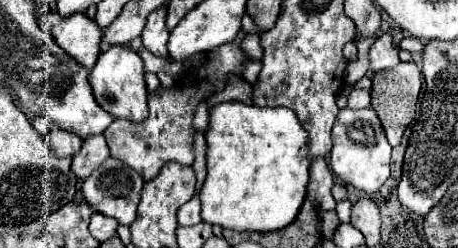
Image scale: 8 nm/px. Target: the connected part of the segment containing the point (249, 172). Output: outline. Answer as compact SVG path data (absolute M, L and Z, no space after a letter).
M223 102L219 106L215 106L209 114L209 132L207 132L207 180L199 192L203 210L201 210L201 218L205 222L211 224L219 224L223 228L231 228L231 230L249 230L249 232L271 232L271 230L279 230L289 226L299 210L301 204L305 200L305 192L307 192L307 182L309 182L309 166L311 166L311 156L309 156L309 138L307 138L307 130L301 126L299 118L289 110L289 108L259 108L259 106L249 106L243 102Z

